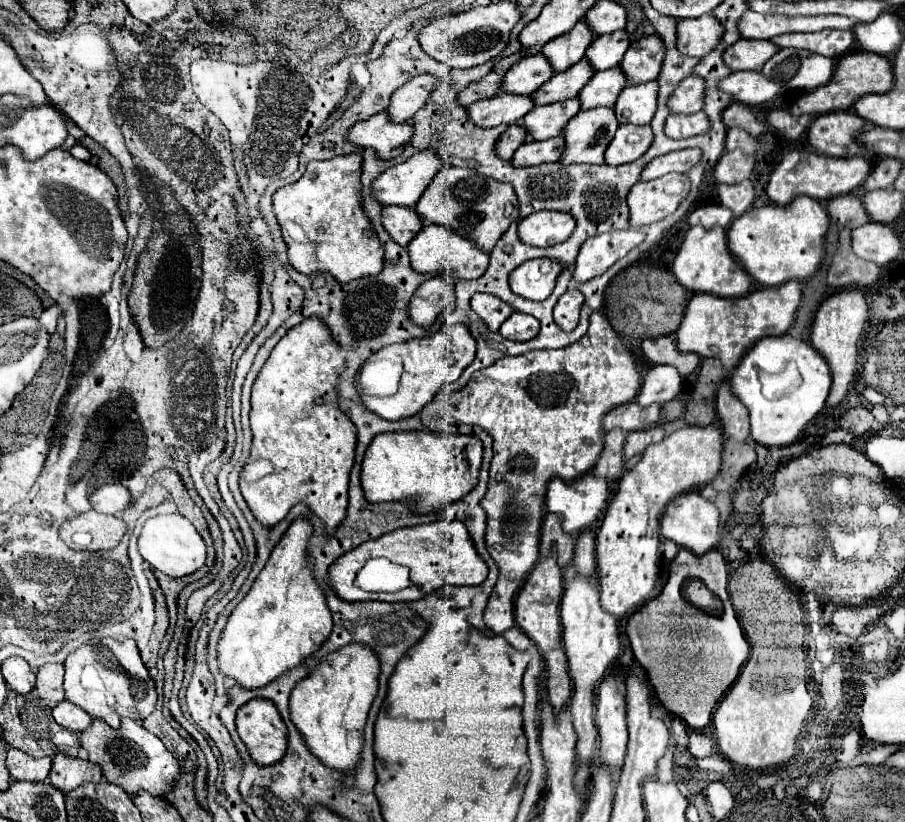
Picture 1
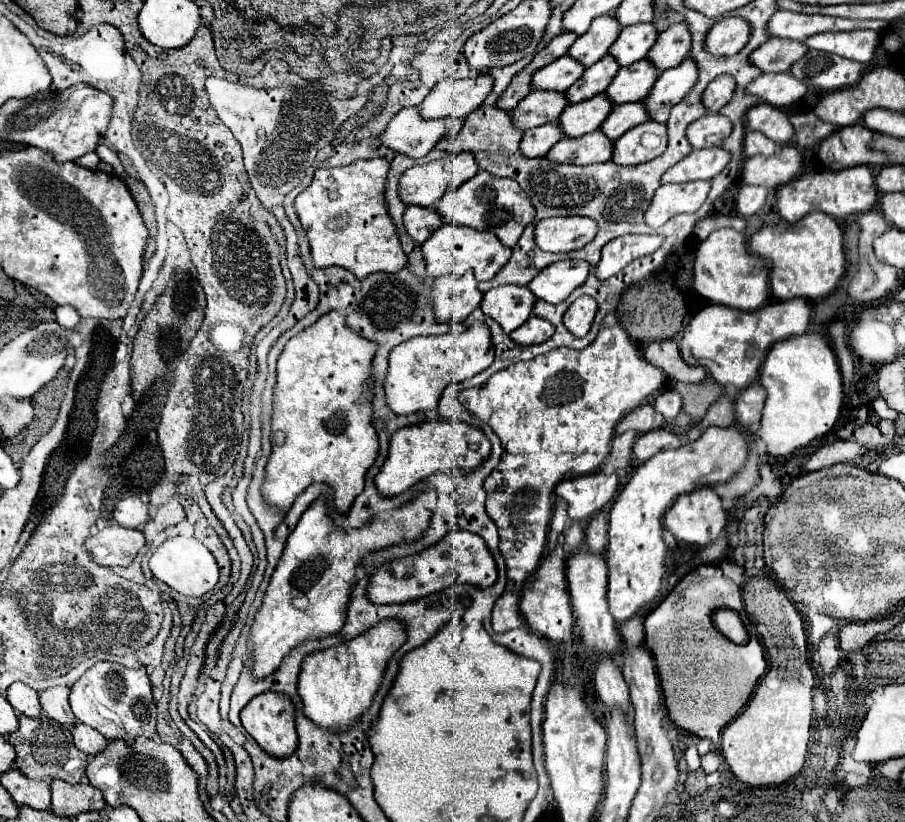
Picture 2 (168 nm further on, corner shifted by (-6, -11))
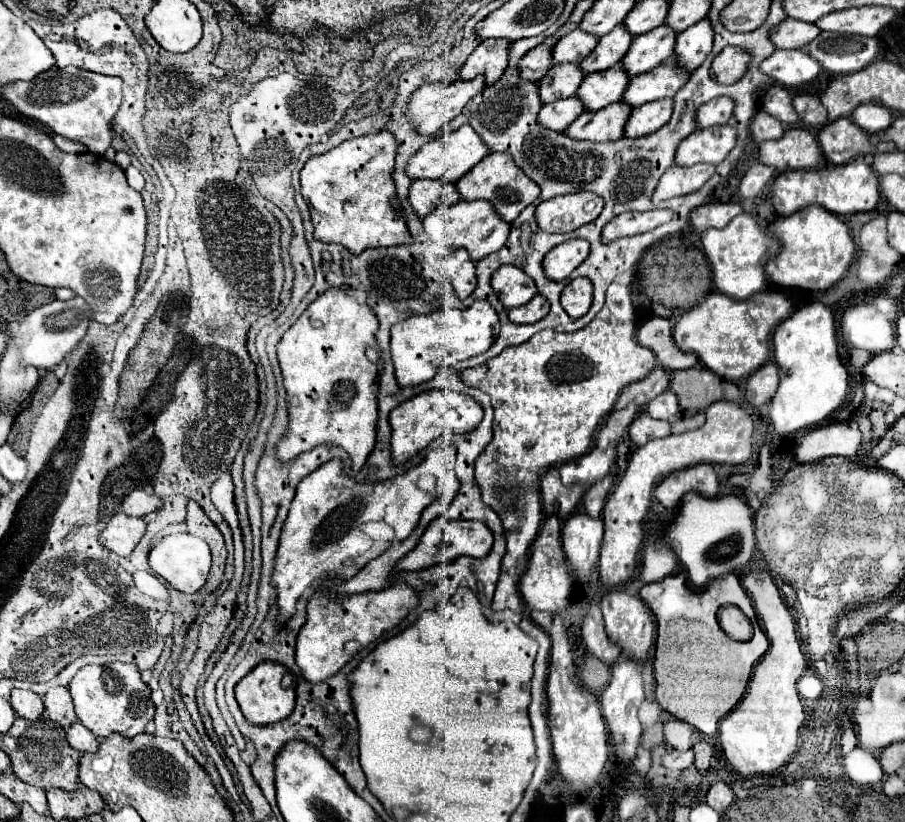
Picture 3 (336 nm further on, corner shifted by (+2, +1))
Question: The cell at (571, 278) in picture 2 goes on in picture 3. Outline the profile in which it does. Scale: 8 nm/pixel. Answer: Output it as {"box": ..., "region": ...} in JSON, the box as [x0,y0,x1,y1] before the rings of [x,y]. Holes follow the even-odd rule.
{"box":[544,239,590,281],"region":[[[570,239],[554,247],[544,257],[544,273],[552,281],[564,281],[590,253],[590,243],[586,239]]]}

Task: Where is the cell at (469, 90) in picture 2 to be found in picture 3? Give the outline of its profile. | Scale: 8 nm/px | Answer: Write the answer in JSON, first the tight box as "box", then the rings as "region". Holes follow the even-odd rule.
{"box":[460,39,510,85],"region":[[[486,39],[468,57],[466,65],[460,69],[460,77],[468,81],[474,79],[476,75],[486,75],[486,85],[496,83],[506,71],[508,53],[510,53],[508,39]]]}

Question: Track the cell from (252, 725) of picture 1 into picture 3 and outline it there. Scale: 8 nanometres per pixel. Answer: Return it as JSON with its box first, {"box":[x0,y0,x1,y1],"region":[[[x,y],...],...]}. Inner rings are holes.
{"box":[236,661,296,725],"region":[[[262,661],[258,667],[254,667],[246,677],[240,679],[236,685],[236,699],[238,705],[250,723],[256,725],[268,725],[286,719],[292,709],[294,709],[294,699],[296,699],[296,685],[282,685],[282,677],[286,675],[286,667],[276,663],[276,661]]]}

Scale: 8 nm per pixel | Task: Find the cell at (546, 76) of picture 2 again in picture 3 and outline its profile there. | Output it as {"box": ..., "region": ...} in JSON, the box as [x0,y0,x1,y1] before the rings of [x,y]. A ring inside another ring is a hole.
{"box":[554,29,598,63],"region":[[[574,29],[572,33],[558,39],[554,47],[554,61],[556,63],[566,63],[566,61],[580,63],[582,59],[586,59],[586,55],[590,55],[596,43],[598,43],[598,37],[586,35],[586,31],[582,29]]]}

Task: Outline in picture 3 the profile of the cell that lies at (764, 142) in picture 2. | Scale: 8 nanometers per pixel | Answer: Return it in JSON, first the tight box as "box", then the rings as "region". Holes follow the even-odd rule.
{"box":[750,111,784,143],"region":[[[760,111],[760,113],[756,113],[756,117],[750,125],[750,133],[756,143],[768,141],[768,139],[780,139],[784,135],[784,125],[778,119],[774,119],[772,115],[766,115],[766,111]]]}

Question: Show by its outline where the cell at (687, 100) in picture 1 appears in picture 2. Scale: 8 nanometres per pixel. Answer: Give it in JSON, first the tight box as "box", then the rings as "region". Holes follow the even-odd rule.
{"box":[702,75,734,113],"region":[[[718,75],[702,93],[702,103],[708,113],[718,113],[734,93],[734,79],[730,75]]]}

